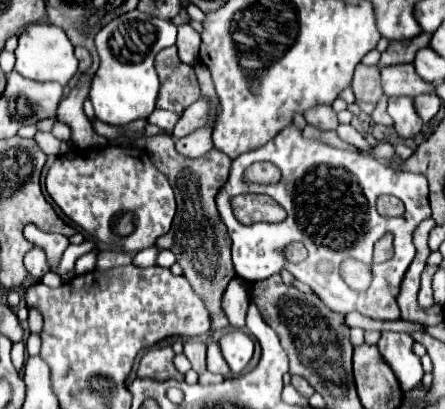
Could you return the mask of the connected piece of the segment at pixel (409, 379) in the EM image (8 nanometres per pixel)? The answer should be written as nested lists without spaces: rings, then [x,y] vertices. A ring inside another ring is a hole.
[[[382,334],[376,346],[384,362],[388,362],[394,376],[398,378],[402,390],[410,392],[416,388],[424,376],[424,370],[420,358],[412,352],[414,338],[408,334]]]

